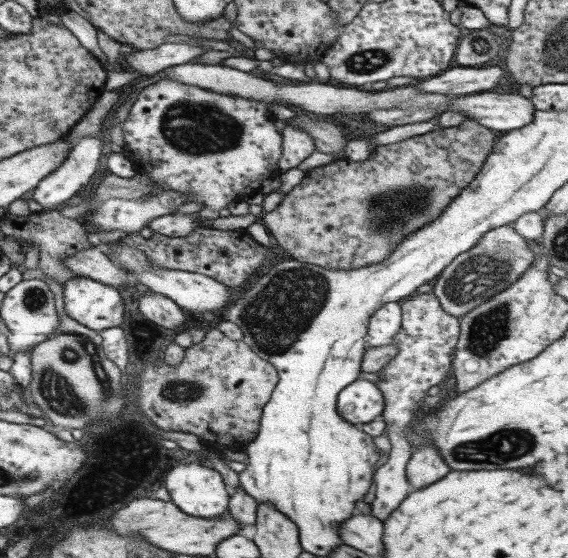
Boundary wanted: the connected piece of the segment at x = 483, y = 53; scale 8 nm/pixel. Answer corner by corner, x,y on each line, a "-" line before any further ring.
488,28
466,30
459,39
454,58
459,66
480,67
490,62
503,46
505,46
504,40

